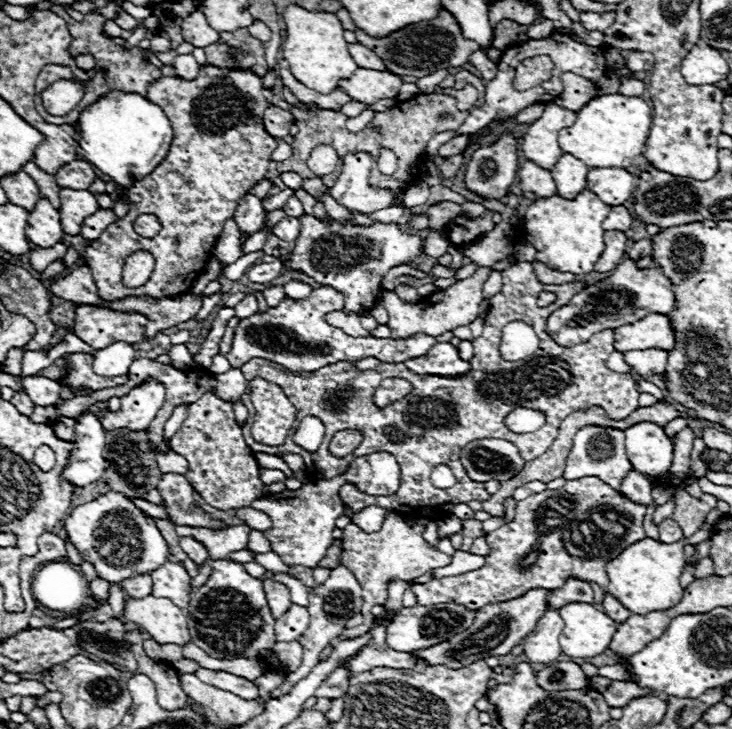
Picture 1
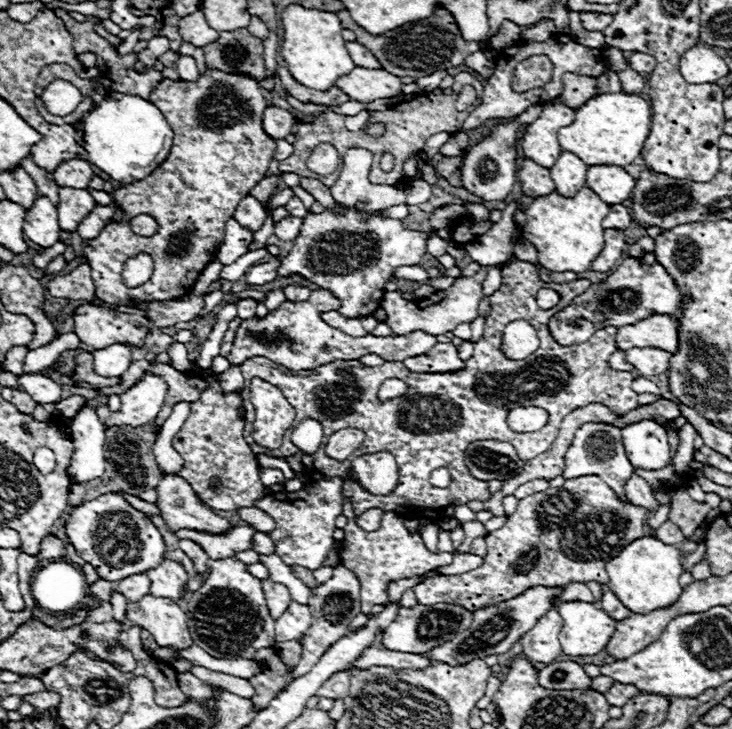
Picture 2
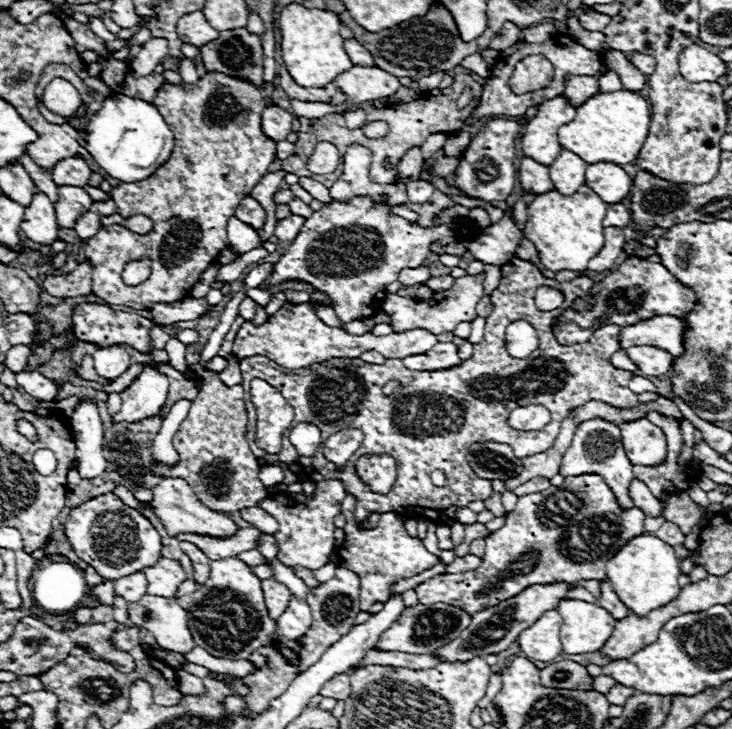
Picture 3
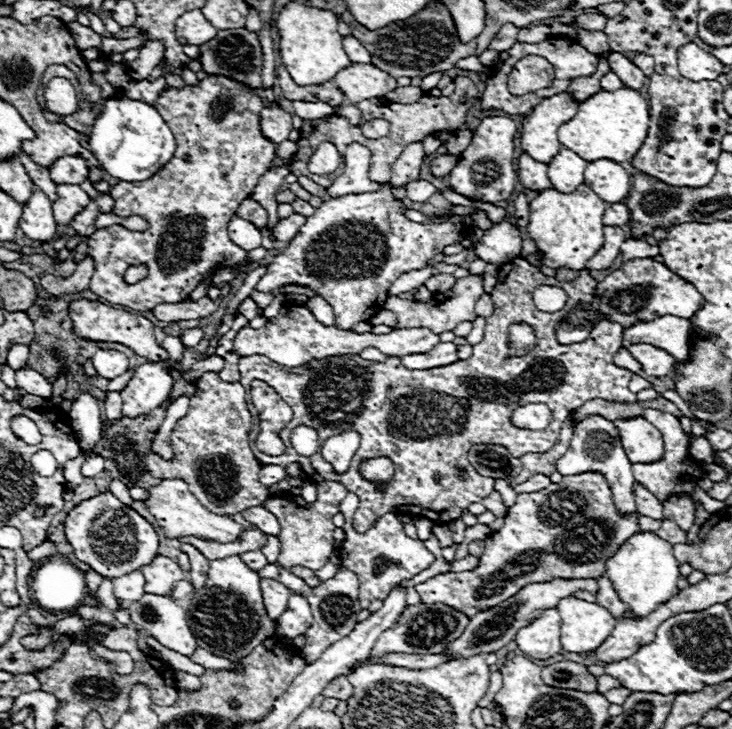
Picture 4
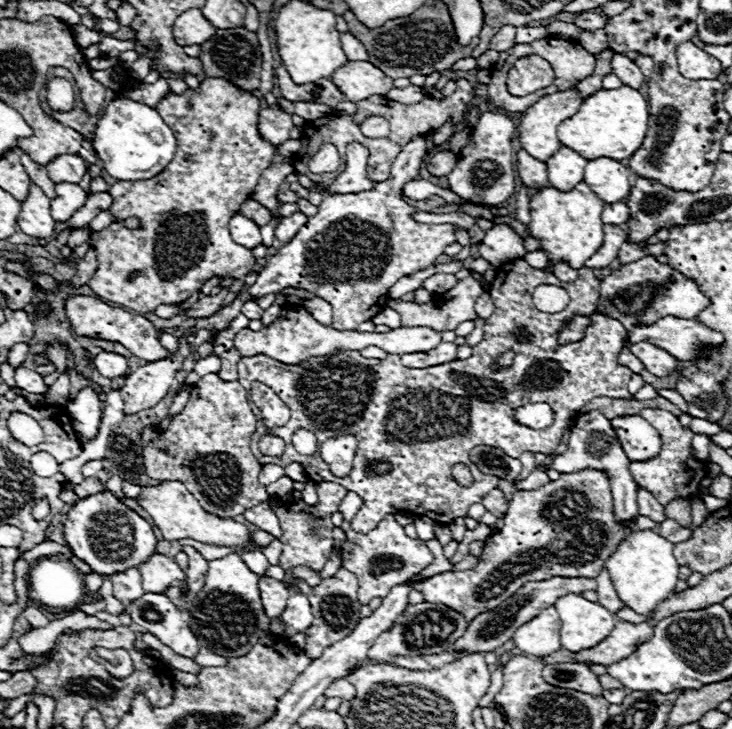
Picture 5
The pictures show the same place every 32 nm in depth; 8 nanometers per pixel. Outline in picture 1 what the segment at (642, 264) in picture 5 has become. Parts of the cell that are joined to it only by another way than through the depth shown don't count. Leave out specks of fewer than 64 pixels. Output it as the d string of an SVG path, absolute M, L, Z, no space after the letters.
M626 258L614 274L602 282L596 282L584 292L578 292L570 304L558 308L550 318L548 318L548 334L552 340L560 346L574 346L580 342L586 342L592 334L604 330L604 328L618 328L624 324L632 324L648 312L672 312L676 304L676 294L672 290L672 282L660 268L638 268L634 260Z

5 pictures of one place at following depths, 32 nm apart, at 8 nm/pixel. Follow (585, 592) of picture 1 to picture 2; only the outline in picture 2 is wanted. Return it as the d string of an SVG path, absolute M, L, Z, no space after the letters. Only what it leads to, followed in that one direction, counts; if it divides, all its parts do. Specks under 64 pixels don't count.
M572 582L572 584L564 586L562 596L558 598L558 602L564 602L564 600L588 600L588 602L594 602L594 596L582 582Z

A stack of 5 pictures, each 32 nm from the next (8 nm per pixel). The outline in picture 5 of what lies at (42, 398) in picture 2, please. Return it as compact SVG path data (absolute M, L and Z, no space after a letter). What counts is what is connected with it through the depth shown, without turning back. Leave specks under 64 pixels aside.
M16 368L14 370L14 380L16 380L16 388L22 388L30 394L46 394L48 392L48 386L44 384L42 376L28 370L28 368Z

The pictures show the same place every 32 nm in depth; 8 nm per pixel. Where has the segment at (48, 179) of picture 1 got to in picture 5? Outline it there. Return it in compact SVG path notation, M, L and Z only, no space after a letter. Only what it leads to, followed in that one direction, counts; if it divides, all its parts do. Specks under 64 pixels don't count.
M24 152L20 154L20 160L22 160L22 164L24 164L24 168L26 168L28 176L30 176L30 180L32 180L36 186L40 186L40 188L46 192L48 198L54 198L54 196L56 196L56 194L54 194L54 182L48 178L46 166L36 164L36 162L30 160Z

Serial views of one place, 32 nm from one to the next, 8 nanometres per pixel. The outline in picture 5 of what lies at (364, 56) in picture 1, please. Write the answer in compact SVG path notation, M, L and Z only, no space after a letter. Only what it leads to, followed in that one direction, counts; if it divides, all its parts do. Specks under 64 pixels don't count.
M342 32L340 34L340 42L342 42L342 50L344 50L348 60L368 60L366 48L350 32Z

